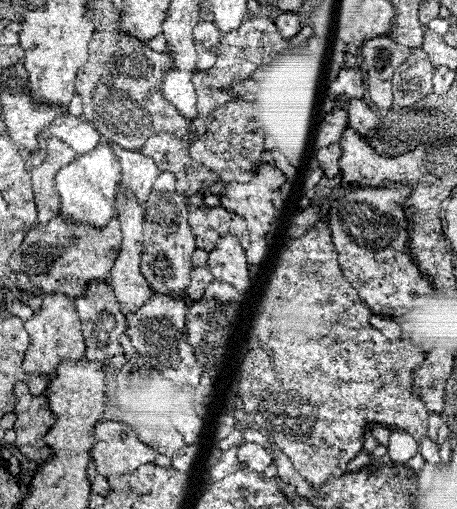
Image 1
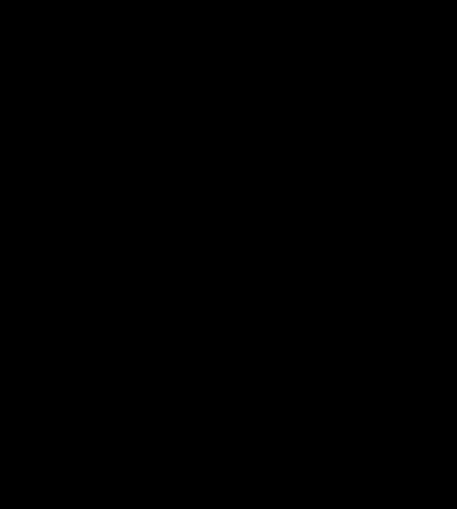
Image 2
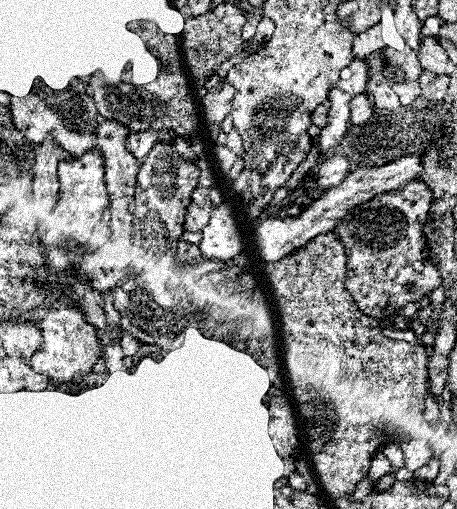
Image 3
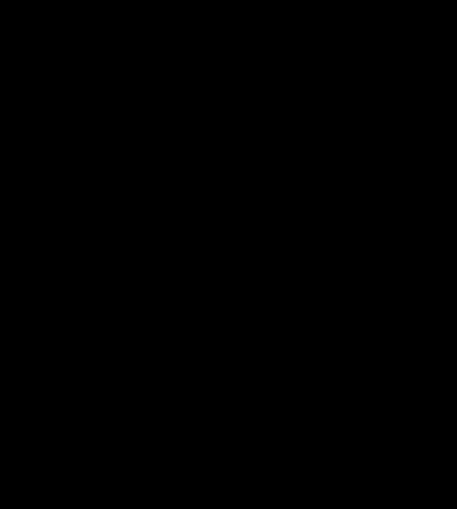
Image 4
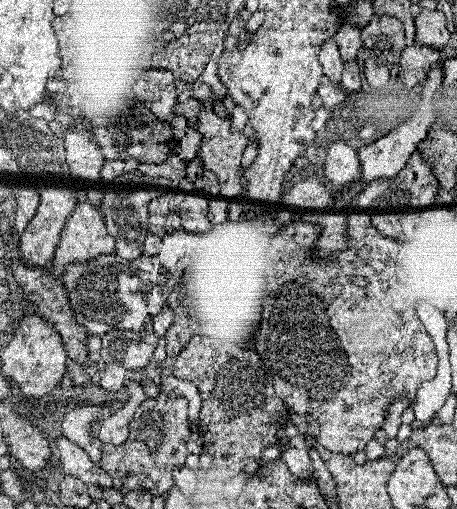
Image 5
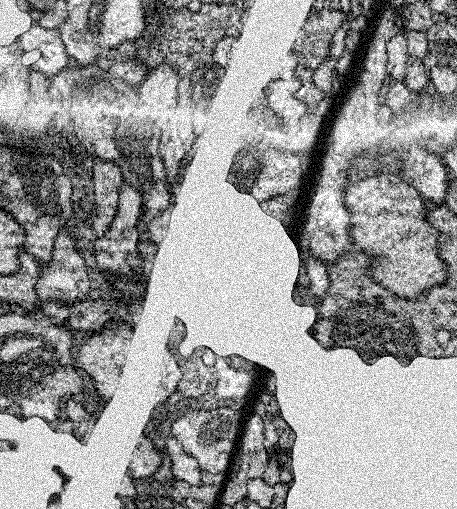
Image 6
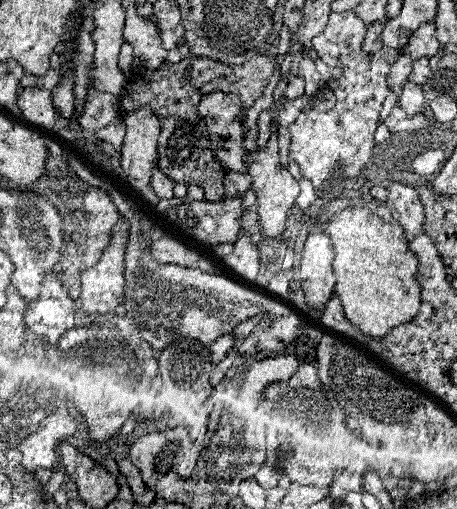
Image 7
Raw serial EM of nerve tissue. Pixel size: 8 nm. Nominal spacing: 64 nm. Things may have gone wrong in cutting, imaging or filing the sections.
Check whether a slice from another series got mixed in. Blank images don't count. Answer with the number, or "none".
none

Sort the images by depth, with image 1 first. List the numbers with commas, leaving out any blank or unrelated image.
1, 3, 5, 6, 7

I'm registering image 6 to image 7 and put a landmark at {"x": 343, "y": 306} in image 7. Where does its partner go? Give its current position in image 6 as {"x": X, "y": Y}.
{"x": 361, "y": 272}

